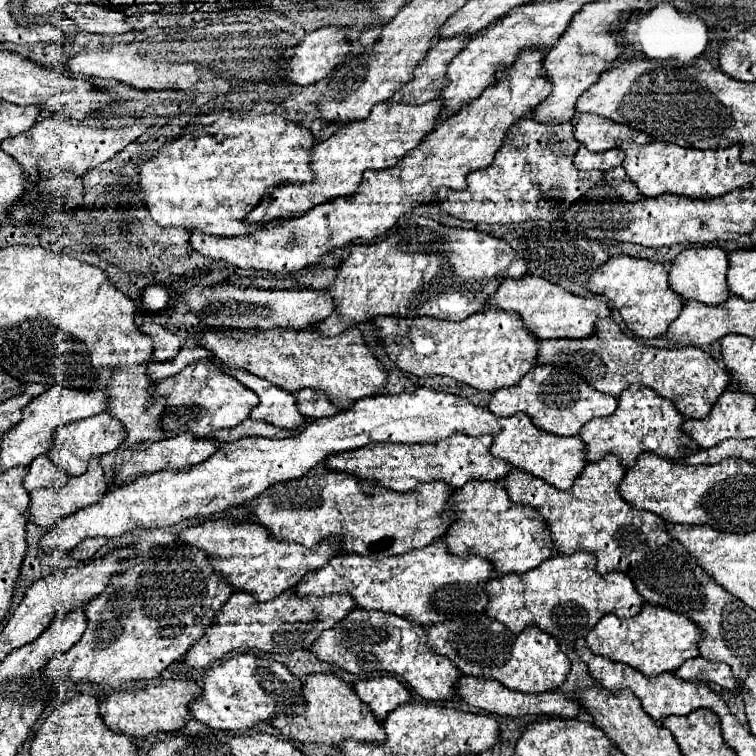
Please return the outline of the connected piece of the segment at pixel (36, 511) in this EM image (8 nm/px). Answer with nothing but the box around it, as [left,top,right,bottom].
[28,458,106,530]

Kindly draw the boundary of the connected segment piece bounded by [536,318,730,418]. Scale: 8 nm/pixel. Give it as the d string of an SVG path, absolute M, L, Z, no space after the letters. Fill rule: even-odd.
M598 318L596 332L584 340L538 340L536 364L554 364L574 368L576 374L592 384L598 392L614 398L630 384L642 384L662 398L674 402L684 418L704 418L716 404L718 396L728 386L728 372L722 362L716 362L700 348L650 348L626 336L612 318Z

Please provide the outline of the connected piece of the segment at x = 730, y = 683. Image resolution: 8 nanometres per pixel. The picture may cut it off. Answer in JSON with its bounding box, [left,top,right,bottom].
[674,656,738,690]

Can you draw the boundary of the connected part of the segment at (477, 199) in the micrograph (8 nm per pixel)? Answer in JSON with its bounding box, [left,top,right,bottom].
[438,118,604,224]

